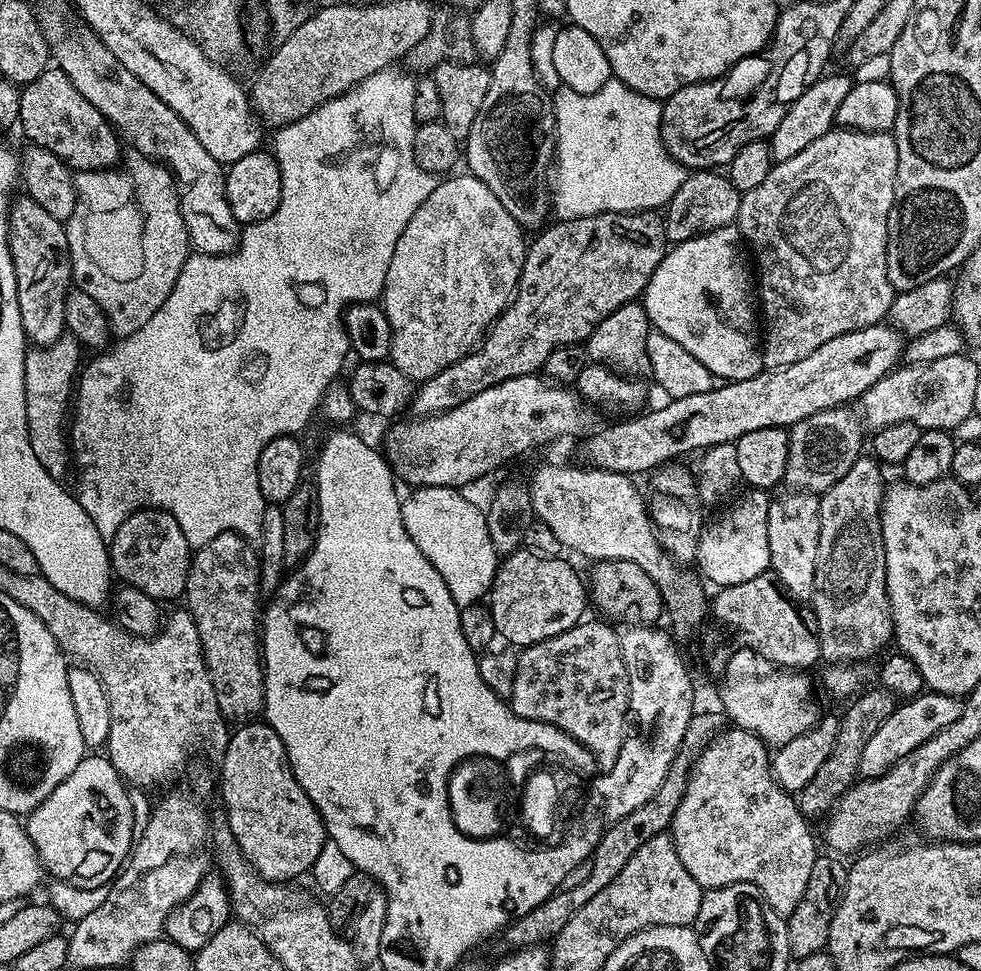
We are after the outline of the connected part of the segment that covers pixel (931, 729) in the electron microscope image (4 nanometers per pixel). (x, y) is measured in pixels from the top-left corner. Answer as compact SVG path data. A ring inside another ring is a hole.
M925 690L918 696L905 699L897 703L896 709L874 730L874 735L870 737L870 742L866 742L866 747L862 749L862 762L860 763L860 776L881 776L886 770L890 770L910 750L918 750L926 738L934 738L942 726L950 726L950 722L958 722L958 718L964 709L964 700L958 696L947 696L941 692Z

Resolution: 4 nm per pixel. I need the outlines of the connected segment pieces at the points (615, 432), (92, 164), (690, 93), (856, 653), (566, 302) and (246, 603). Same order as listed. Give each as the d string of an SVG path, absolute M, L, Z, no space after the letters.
M884 322L871 324L862 330L838 334L838 338L822 342L822 346L814 350L814 354L806 354L806 358L785 368L762 370L754 378L724 382L702 394L686 394L686 398L669 399L664 402L668 404L654 409L653 412L644 412L641 416L620 420L609 428L601 427L579 441L581 456L579 459L585 465L611 472L648 474L669 462L679 461L684 458L680 456L686 455L687 452L699 453L719 444L731 444L742 438L742 434L750 434L750 430L767 428L787 430L792 425L802 422L802 418L818 414L818 410L830 410L859 401L863 392L874 386L874 382L881 380L886 373L893 371L901 363L905 343L905 337Z
M50 66L41 76L34 78L34 82L23 85L20 93L20 118L18 128L21 128L29 137L31 143L50 150L50 154L58 154L62 162L76 172L102 172L117 167L116 159L120 156L121 137L115 128L94 106L94 102L86 102L82 93L66 78L61 68Z
M798 72L798 76L790 74L790 78L782 80L784 84L771 82L776 91L771 90L769 86L737 89L736 96L746 98L750 102L748 108L736 106L734 91L732 92L732 86L726 78L719 82L703 80L701 84L682 86L682 90L663 101L660 133L664 149L689 170L716 170L721 166L727 166L734 154L738 154L738 150L746 146L746 142L758 140L758 134L766 138L766 130L776 129L776 114L774 118L768 118L770 114L754 114L754 108L773 108L775 101L788 101L788 98L796 101L803 94L800 91L800 78L802 76Z
M861 458L820 496L820 537L818 558L814 558L814 588L810 601L811 619L820 639L820 654L828 662L868 662L875 652L883 653L892 635L892 611L886 590L886 550L882 546L880 501L886 479L875 459Z
M607 212L550 224L539 233L541 236L533 244L531 241L527 245L516 295L504 313L484 333L479 345L446 370L434 374L434 378L423 381L413 391L410 405L413 417L449 412L454 410L454 406L462 406L466 398L474 398L474 394L482 394L482 390L498 386L498 382L539 373L554 350L587 341L588 335L598 322L602 322L602 318L614 314L618 306L626 306L643 297L644 288L654 270L658 270L666 251L664 225L661 217L652 212Z
M223 532L218 534L218 538L210 538L206 546L192 552L183 599L188 600L186 610L194 618L194 626L198 626L198 638L202 638L202 650L214 686L218 710L232 726L259 721L264 711L264 665L258 639L258 608L256 612L256 603L262 599L257 549L246 537L236 532Z

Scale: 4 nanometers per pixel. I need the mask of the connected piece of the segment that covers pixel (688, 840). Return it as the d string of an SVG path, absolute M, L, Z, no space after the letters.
M732 726L721 732L719 736L715 736L704 747L702 754L696 760L696 765L692 767L692 773L686 786L686 794L682 798L682 802L678 806L678 810L672 819L670 835L674 842L674 848L678 850L678 858L682 858L682 866L686 866L686 870L690 870L690 878L694 878L694 882L698 882L701 888L707 890L710 888L730 886L731 884L753 884L754 886L758 886L758 890L764 896L764 901L779 916L786 918L792 913L794 906L798 906L798 902L803 898L808 889L810 869L814 866L818 855L816 840L812 837L812 832L808 829L808 824L809 821L800 812L799 803L794 799L793 793L786 791L785 788L779 788L776 785L776 780L772 776L770 752L764 741L759 740L754 733L747 732L745 728Z

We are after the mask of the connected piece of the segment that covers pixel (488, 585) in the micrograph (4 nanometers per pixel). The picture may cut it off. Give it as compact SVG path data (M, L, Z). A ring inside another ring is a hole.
M413 487L409 496L403 497L400 509L402 510L402 522L406 526L406 534L414 538L414 546L430 558L432 570L442 574L442 582L446 582L446 590L454 598L454 602L460 608L468 608L472 604L479 604L488 595L492 588L492 579L496 576L498 557L494 546L490 542L490 530L486 526L486 515L476 504L471 504L463 495L463 491L455 488Z

